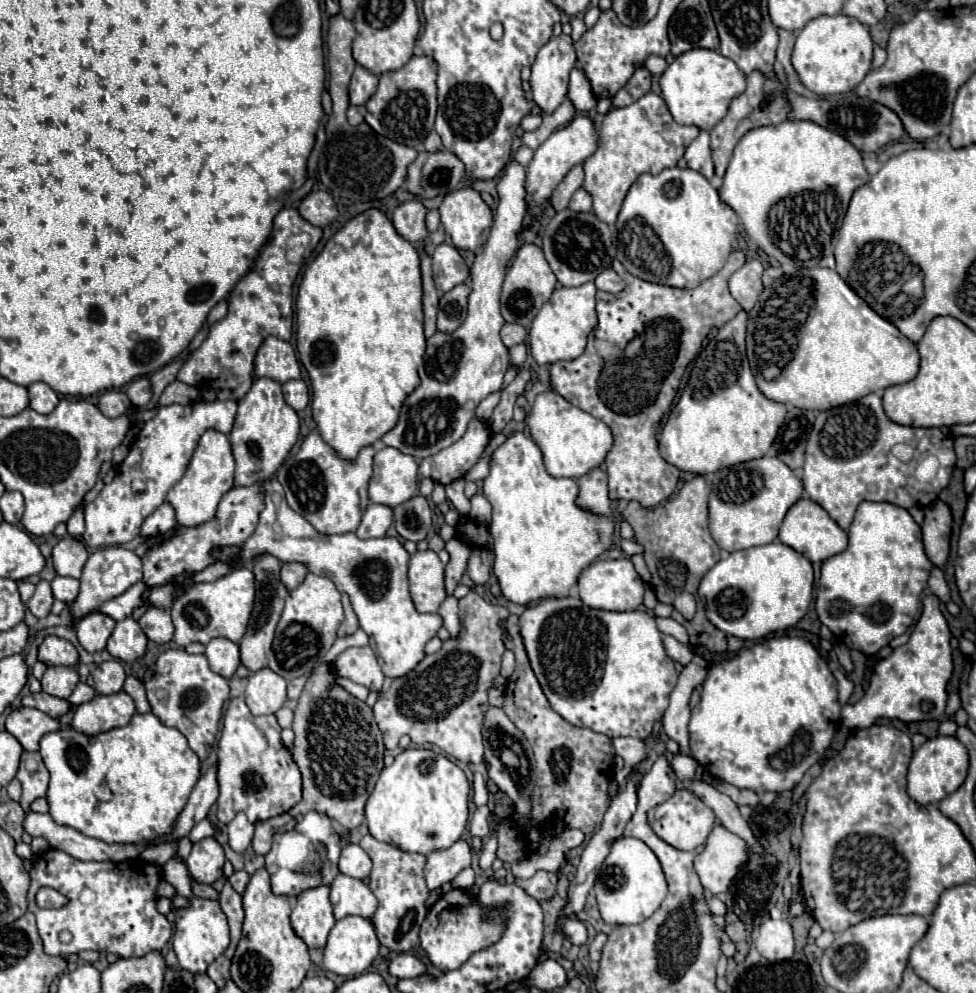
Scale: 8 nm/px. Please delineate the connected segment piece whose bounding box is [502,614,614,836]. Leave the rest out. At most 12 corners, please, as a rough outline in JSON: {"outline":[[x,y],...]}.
{"outline":[[518,616],[504,712],[534,748],[534,820],[590,836],[610,804],[612,740],[558,716]]}

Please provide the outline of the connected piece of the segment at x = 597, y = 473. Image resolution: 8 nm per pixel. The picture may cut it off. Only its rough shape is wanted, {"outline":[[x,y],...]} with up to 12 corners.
{"outline":[[600,468],[578,478],[576,504],[612,516],[608,478]]}

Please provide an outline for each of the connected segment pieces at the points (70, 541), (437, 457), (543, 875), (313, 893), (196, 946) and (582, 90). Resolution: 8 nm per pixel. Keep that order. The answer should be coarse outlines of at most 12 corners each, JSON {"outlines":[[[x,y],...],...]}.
{"outlines":[[[62,538],[52,548],[56,574],[78,578],[86,546],[74,538]],[[472,418],[458,442],[422,462],[420,474],[450,484],[478,462],[488,426]],[[536,872],[516,880],[536,900],[548,900],[556,892],[558,876]],[[328,886],[306,890],[292,928],[310,950],[326,946],[336,922]],[[192,898],[176,914],[172,948],[204,974],[228,948],[218,900]],[[570,72],[568,100],[576,112],[596,106],[584,72]]]}

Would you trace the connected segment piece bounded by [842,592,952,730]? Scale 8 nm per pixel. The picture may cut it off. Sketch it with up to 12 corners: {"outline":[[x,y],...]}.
{"outline":[[934,594],[910,640],[842,724],[940,720],[952,676],[948,622]]}

